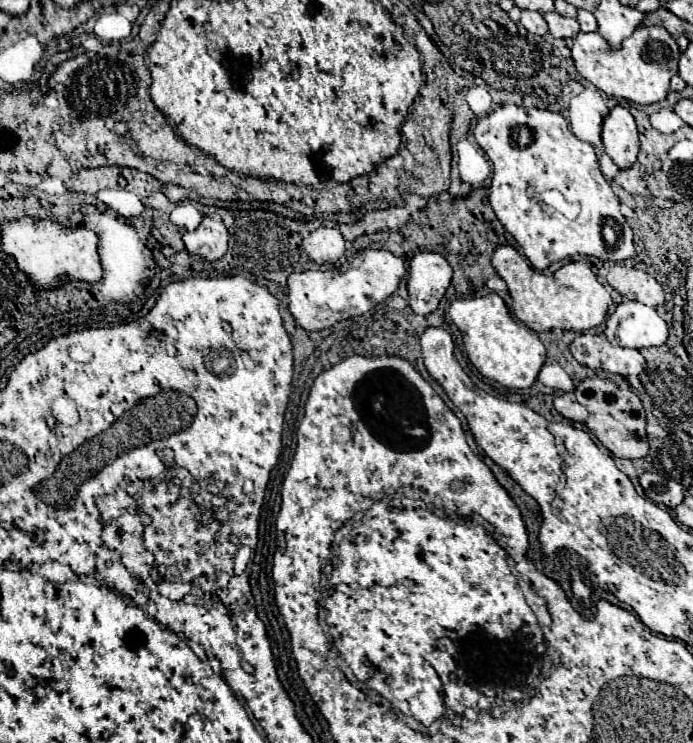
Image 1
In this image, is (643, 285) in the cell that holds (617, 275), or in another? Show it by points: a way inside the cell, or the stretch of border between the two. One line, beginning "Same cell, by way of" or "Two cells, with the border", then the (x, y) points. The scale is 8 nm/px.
Same cell, by way of (632, 279)

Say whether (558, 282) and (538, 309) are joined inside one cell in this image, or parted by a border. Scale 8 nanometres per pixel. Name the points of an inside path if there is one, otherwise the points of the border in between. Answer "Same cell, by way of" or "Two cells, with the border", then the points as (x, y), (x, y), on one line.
Same cell, by way of (541, 311)

